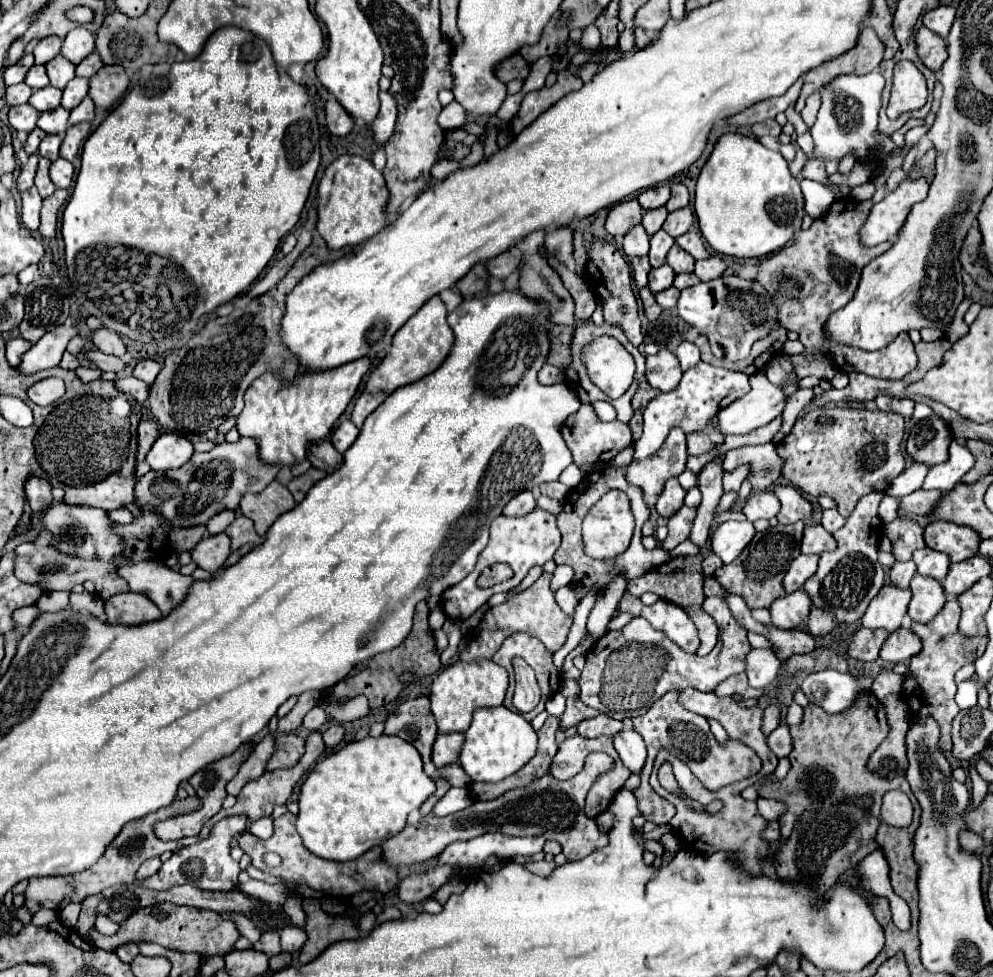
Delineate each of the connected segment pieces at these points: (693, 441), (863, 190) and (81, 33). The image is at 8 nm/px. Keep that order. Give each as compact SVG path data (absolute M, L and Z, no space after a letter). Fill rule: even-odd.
M707 424L703 430L687 434L687 452L689 454L703 454L721 442L723 442L723 434L719 430L715 430L715 426Z
M867 182L867 184L863 184L863 186L855 186L853 190L851 190L851 198L853 200L857 200L857 202L863 202L863 200L871 200L871 196L875 194L875 184L873 182Z
M83 26L71 30L65 40L63 40L63 50L61 54L73 62L79 64L83 59L87 58L91 52L95 50L95 34L85 30Z

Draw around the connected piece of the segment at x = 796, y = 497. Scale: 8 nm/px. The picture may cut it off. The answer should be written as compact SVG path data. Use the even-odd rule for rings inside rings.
M777 484L775 494L781 500L781 510L777 514L779 524L795 524L799 520L805 524L811 524L813 508L811 508L809 500L803 498L803 494L795 486Z

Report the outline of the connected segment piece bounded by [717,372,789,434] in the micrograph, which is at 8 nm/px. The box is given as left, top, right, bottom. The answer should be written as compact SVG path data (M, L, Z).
M763 372L753 374L749 382L751 390L717 414L723 434L747 434L783 412L789 396L781 386L771 384Z

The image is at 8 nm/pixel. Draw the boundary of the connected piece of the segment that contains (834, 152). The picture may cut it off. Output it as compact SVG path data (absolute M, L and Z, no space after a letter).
M873 70L865 76L843 74L821 88L821 110L817 114L817 122L811 126L815 154L819 158L841 160L849 152L853 152L857 160L867 160L871 156L875 150L877 114L881 108L883 88L885 78L879 74L879 70Z

